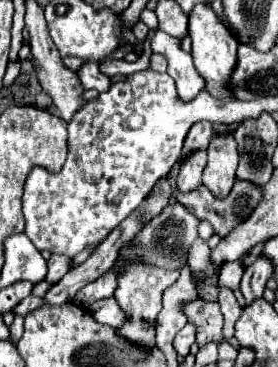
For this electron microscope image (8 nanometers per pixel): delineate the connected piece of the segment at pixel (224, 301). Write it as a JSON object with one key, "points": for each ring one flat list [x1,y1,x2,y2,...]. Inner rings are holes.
{"points":[[219,287,219,305,221,305,221,313,225,317,225,327,223,327,223,333,225,333,225,339,231,339,233,337,233,327,235,327,235,321,239,319,241,315,241,307,233,295,231,289,227,287]]}

